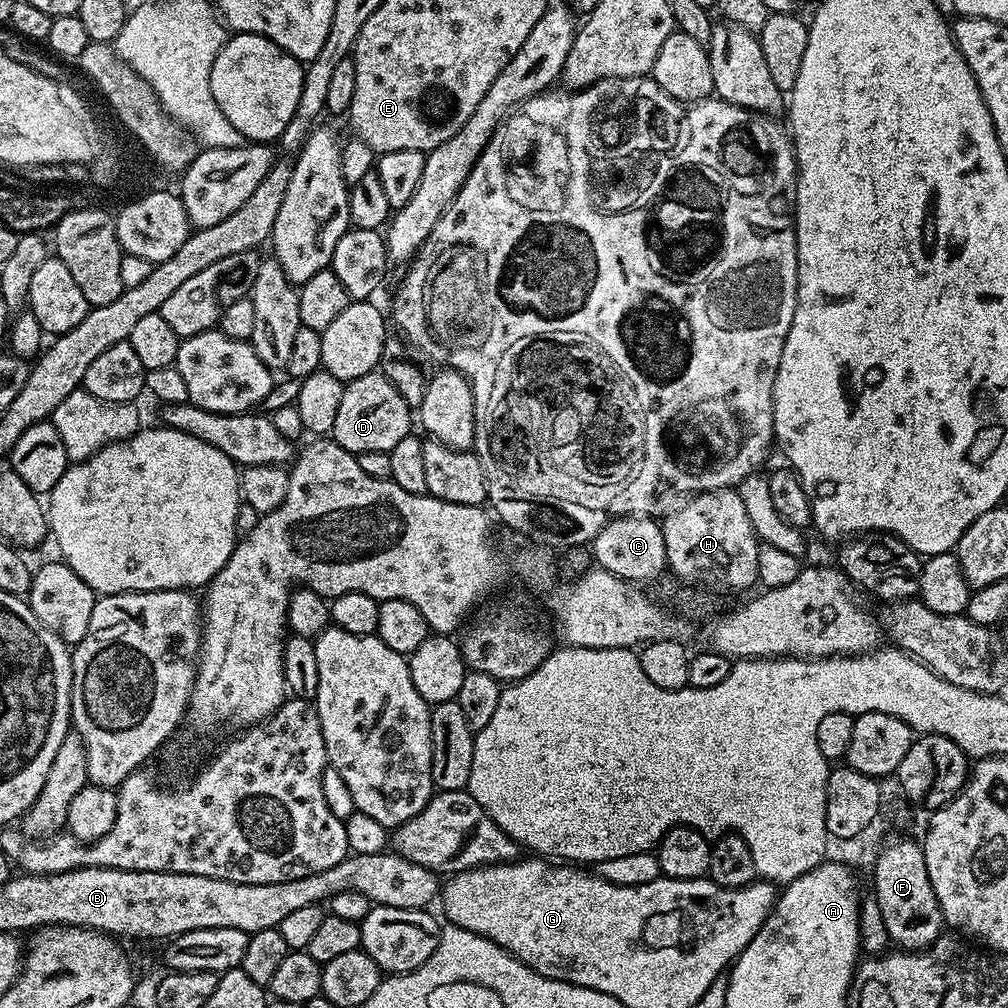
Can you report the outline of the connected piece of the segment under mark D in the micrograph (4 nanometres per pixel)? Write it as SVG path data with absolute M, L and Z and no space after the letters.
M374 371L362 378L354 378L345 383L342 402L338 405L338 415L334 418L334 426L330 436L338 446L342 446L346 451L353 454L369 452L370 450L388 452L394 446L398 446L398 442L402 442L402 438L409 436L413 431L412 424L414 428L413 409L409 408L402 396L398 394L398 390L383 374Z

